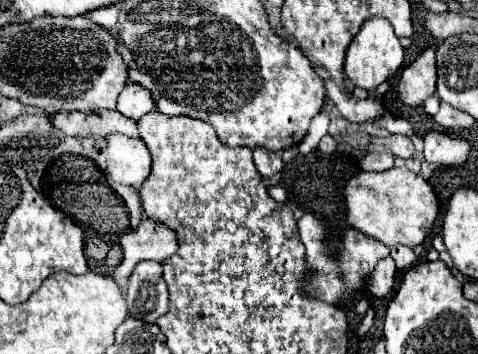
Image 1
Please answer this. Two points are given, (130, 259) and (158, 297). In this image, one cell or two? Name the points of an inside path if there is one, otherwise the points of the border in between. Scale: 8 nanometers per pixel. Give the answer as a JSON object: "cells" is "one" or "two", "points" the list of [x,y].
{"cells":"two","points":[[125,294],[126,290],[128,289],[128,282],[130,276],[133,274],[135,267],[141,261],[151,260],[162,264]]}

